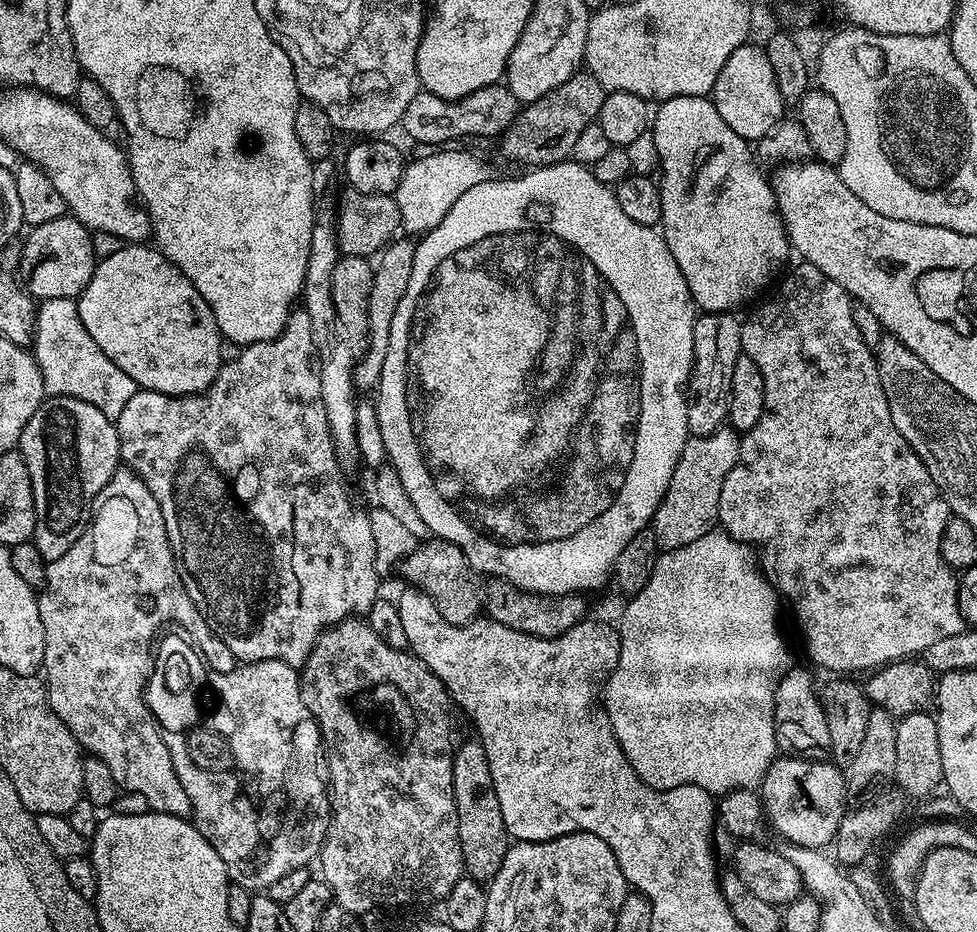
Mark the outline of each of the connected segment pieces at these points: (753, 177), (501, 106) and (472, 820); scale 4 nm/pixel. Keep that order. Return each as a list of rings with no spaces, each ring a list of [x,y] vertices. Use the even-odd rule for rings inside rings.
[[[671,96],[669,100],[659,101],[657,110],[650,120],[650,133],[654,146],[657,147],[658,183],[660,186],[660,197],[662,198],[662,214],[660,215],[659,227],[666,246],[670,246],[670,254],[674,254],[674,262],[682,270],[686,278],[686,286],[692,295],[692,303],[701,313],[705,312],[732,312],[739,304],[744,304],[759,288],[768,284],[768,279],[784,264],[784,259],[790,256],[790,245],[788,232],[784,229],[784,220],[776,205],[776,192],[773,190],[769,177],[763,176],[761,165],[754,155],[754,148],[749,141],[744,140],[726,122],[722,122],[722,114],[718,114],[715,104],[708,96]]]
[[[504,82],[482,86],[482,90],[474,90],[474,94],[466,94],[466,98],[461,100],[438,98],[421,90],[411,100],[410,106],[406,106],[402,129],[410,139],[420,144],[436,144],[432,146],[448,146],[453,143],[451,140],[460,140],[463,136],[500,138],[516,122],[517,111],[516,96]]]
[[[471,738],[452,753],[452,797],[458,814],[458,838],[462,842],[465,873],[476,882],[490,882],[502,866],[510,847],[506,822],[502,822],[502,806],[494,794],[490,778],[490,762],[479,739]]]

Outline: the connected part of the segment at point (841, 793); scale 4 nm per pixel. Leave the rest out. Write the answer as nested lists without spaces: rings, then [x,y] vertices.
[[[781,755],[768,767],[768,773],[764,775],[758,791],[767,823],[769,820],[773,830],[778,835],[784,836],[780,838],[787,843],[824,850],[835,841],[836,833],[846,813],[846,776],[835,764],[823,760],[801,760],[799,756]]]

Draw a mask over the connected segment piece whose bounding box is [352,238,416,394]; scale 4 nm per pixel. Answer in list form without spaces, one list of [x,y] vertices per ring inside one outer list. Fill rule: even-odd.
[[[393,239],[387,248],[379,253],[378,259],[375,261],[372,269],[372,285],[370,286],[370,330],[368,331],[368,345],[362,354],[362,358],[357,359],[356,369],[352,372],[354,378],[354,386],[357,393],[369,394],[375,393],[380,387],[380,379],[382,378],[382,366],[386,366],[386,350],[390,350],[390,326],[394,322],[394,313],[398,310],[398,302],[402,302],[402,298],[406,294],[406,286],[410,282],[410,270],[414,266],[414,254],[416,253],[416,244],[413,241]]]

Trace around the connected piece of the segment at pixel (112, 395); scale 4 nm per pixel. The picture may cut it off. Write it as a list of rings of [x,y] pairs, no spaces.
[[[73,298],[39,301],[36,309],[34,355],[48,396],[82,398],[82,402],[98,406],[98,410],[102,410],[102,414],[114,422],[122,414],[126,402],[130,402],[138,390],[134,378],[130,378],[126,370],[118,370],[118,366],[114,366],[114,362],[110,362],[110,358],[98,350],[98,342],[94,342],[86,326],[82,326],[82,318]]]

